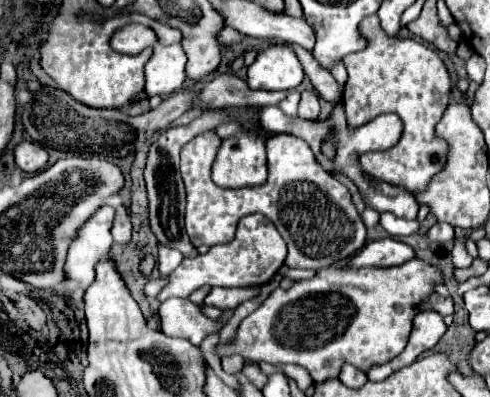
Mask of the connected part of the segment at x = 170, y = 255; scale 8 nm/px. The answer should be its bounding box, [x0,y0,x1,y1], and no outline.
[157,246,183,276]

